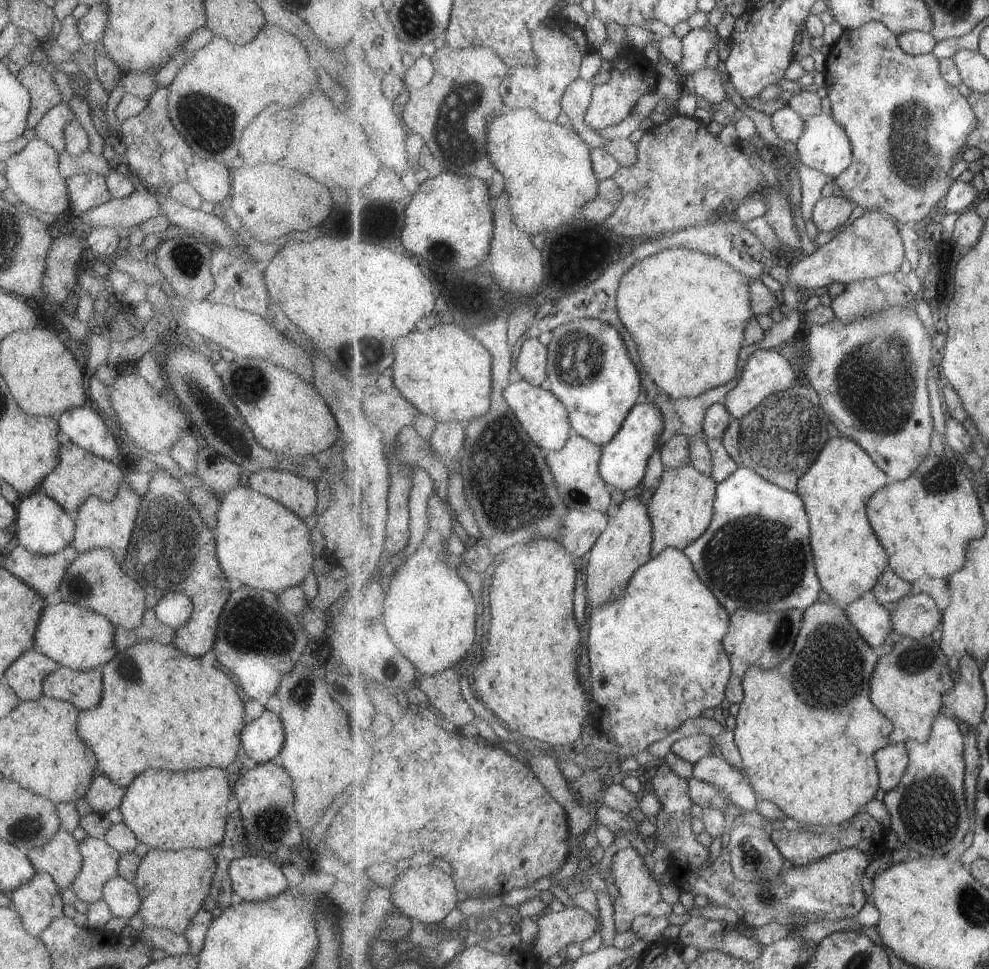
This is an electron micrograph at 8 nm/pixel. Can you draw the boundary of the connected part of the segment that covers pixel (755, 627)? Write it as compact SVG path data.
M739 609L731 615L730 631L724 639L724 645L732 664L732 675L727 685L726 699L731 704L740 705L744 699L744 676L751 666L764 669L778 667L787 660L794 651L794 646L802 630L803 610L791 609L790 611L757 611Z

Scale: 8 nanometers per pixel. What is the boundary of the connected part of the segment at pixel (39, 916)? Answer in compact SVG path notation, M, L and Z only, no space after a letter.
M35 871L29 882L13 889L8 896L23 928L37 938L53 919L64 914L58 886L51 876L41 871Z

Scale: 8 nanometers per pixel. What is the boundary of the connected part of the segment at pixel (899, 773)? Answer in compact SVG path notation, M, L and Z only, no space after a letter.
M906 743L887 745L875 753L880 772L880 788L887 794L894 791L904 779L910 766Z

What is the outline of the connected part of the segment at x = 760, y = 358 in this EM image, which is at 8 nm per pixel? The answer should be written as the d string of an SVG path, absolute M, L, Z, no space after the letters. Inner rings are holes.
M758 348L747 360L739 384L727 393L724 404L735 419L742 419L754 411L765 399L778 392L785 392L802 381L802 375L783 350Z

